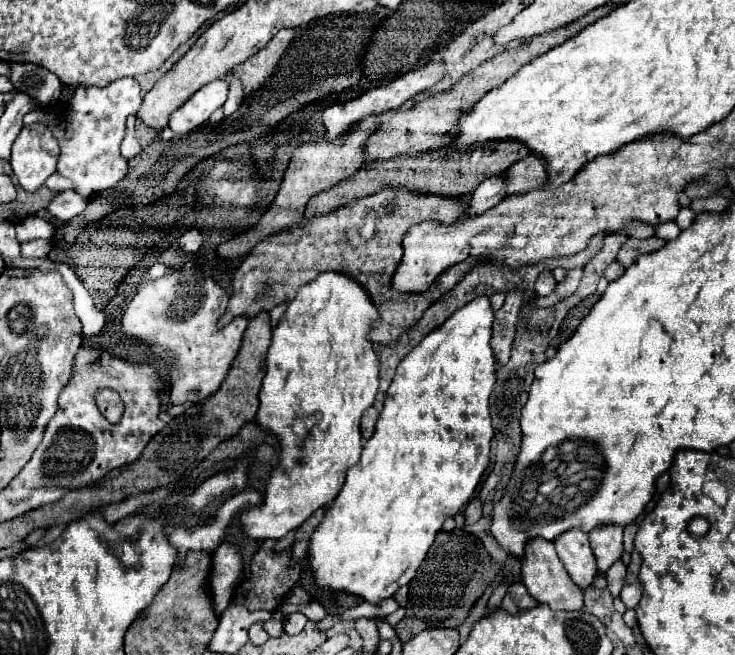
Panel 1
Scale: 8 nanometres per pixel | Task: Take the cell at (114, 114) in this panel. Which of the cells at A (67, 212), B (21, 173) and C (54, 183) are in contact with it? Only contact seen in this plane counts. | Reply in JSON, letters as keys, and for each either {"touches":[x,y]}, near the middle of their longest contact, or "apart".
{"A":{"touches":[81,194]},"B":{"touches":[59,146]},"C":{"touches":[68,178]}}

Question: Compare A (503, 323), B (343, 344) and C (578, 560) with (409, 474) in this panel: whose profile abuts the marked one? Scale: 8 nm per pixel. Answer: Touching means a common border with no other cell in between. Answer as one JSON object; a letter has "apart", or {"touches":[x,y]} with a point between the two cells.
{"A":{"touches":[490,339]},"B":{"touches":[346,473]},"C":"apart"}

